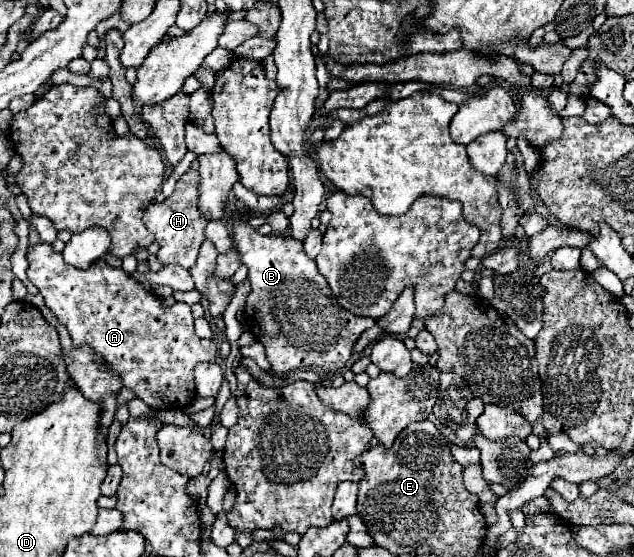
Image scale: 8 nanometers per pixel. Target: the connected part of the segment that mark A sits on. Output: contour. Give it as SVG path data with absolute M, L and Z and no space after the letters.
M47 243L29 249L27 259L31 283L69 331L75 347L91 347L95 355L103 357L103 365L119 375L123 387L131 389L151 409L177 409L181 405L183 411L195 401L193 369L201 361L217 361L217 345L195 335L187 303L163 309L161 299L145 291L123 269L107 265L105 259L97 259L89 269L71 267Z

